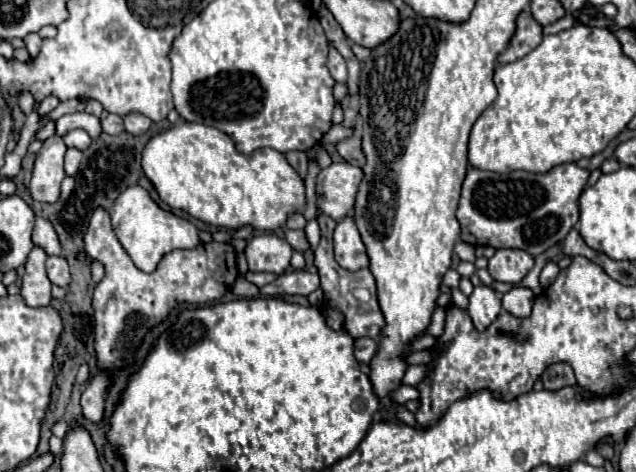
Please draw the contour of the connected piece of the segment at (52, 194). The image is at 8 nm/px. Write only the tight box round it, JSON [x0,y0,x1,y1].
[31,136,65,202]

